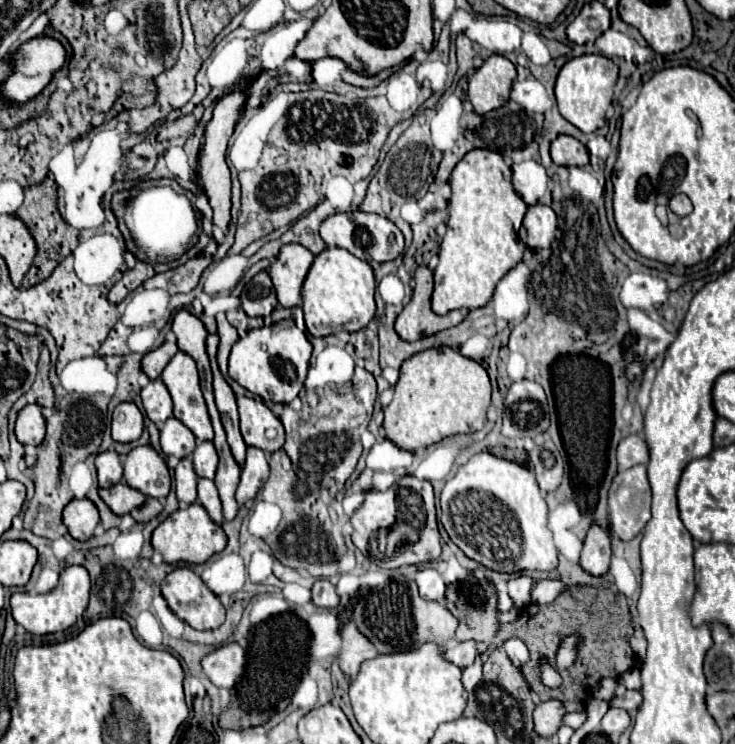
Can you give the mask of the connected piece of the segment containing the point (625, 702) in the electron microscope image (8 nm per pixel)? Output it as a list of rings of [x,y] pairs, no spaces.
[[[625,690],[623,694],[617,694],[611,700],[611,708],[625,708],[627,712],[637,710],[637,706],[641,704],[641,692],[639,690]]]

